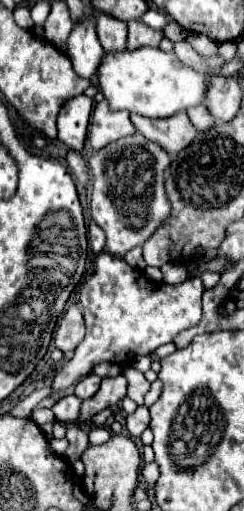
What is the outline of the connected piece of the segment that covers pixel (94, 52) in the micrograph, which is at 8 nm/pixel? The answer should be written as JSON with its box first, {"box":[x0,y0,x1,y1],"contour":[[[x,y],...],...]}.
{"box":[66,17,104,77],"contour":[[[86,17],[82,21],[74,23],[74,29],[66,41],[66,53],[74,65],[74,71],[80,77],[94,77],[98,63],[104,55],[104,49],[100,47],[98,35],[96,35],[96,19]]]}

